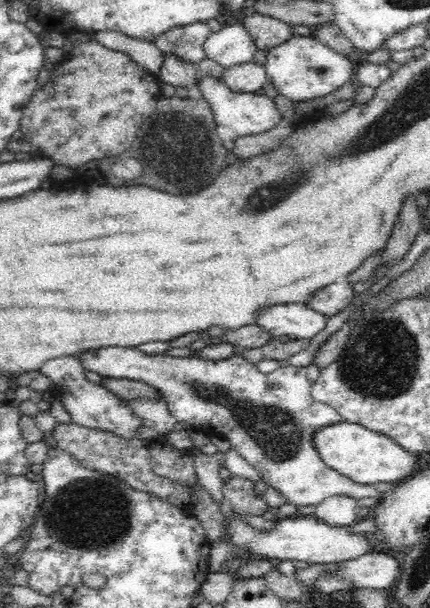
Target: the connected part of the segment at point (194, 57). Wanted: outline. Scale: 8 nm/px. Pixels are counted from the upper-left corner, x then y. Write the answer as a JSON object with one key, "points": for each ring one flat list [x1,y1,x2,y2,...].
{"points":[[206,22,172,27,154,37,154,43,164,52,177,55,186,62,200,62,205,58,204,42,212,33]]}

